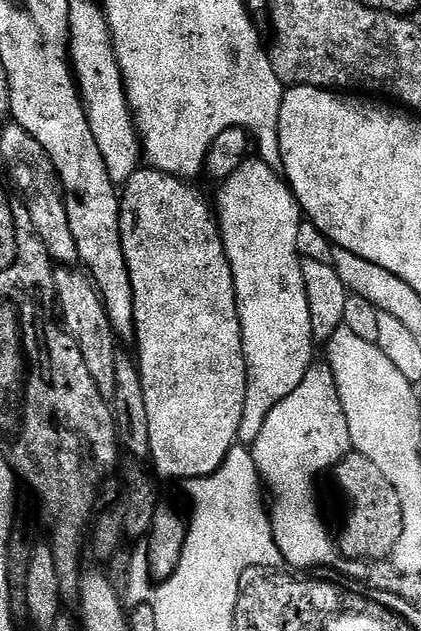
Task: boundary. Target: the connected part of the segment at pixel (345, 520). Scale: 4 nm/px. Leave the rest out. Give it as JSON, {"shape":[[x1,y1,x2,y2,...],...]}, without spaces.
{"shape":[[350,454,337,465,337,488,345,503,345,513,341,516,341,538,339,551,349,560,375,561,392,557,393,547,403,528,403,514,399,498,387,482,387,474,371,462,371,458,360,454]]}

